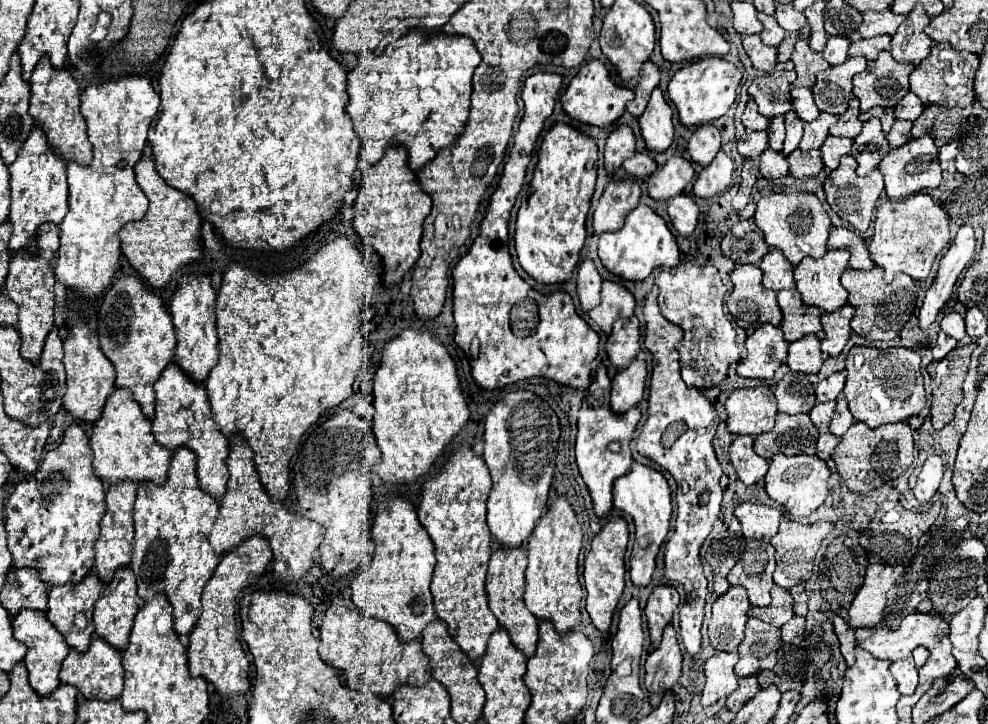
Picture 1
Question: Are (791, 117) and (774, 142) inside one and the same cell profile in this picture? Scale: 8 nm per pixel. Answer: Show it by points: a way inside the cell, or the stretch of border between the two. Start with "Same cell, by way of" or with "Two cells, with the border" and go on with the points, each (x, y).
Two cells, with the border (782, 151), (783, 144), (786, 138), (784, 115)

